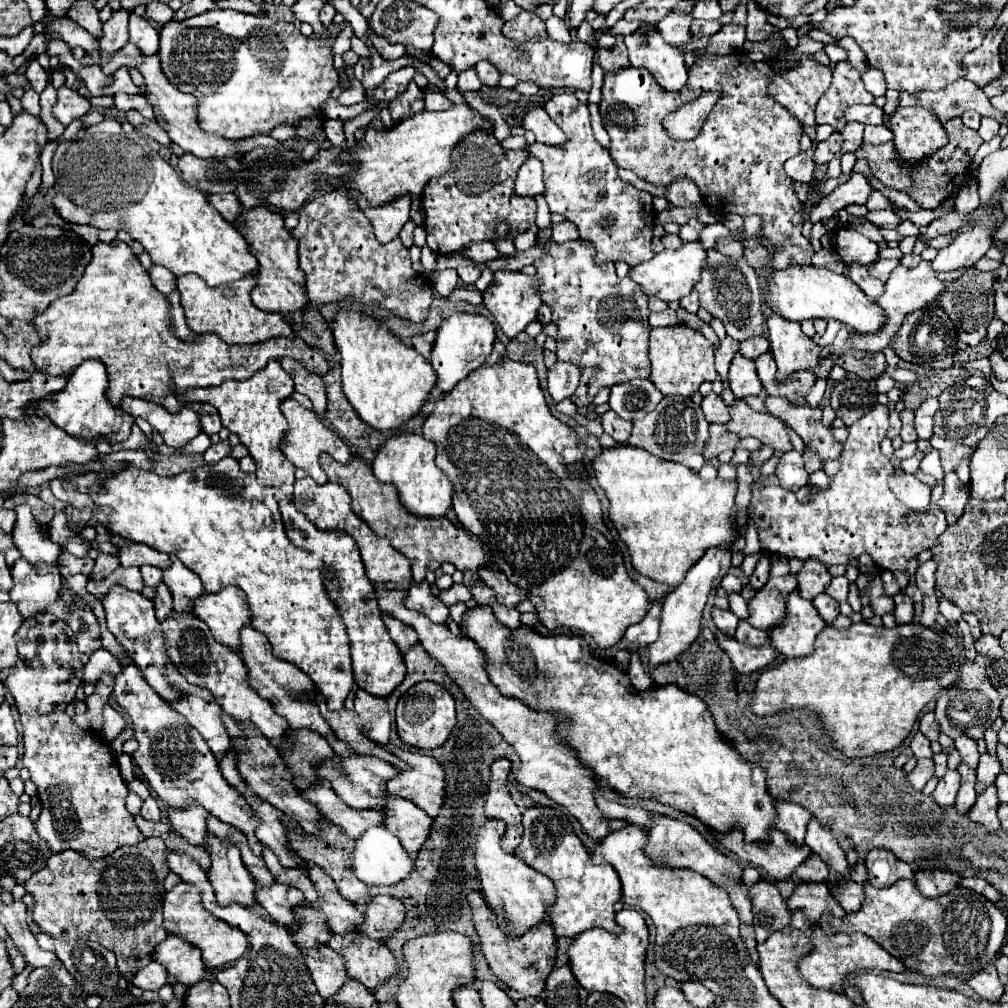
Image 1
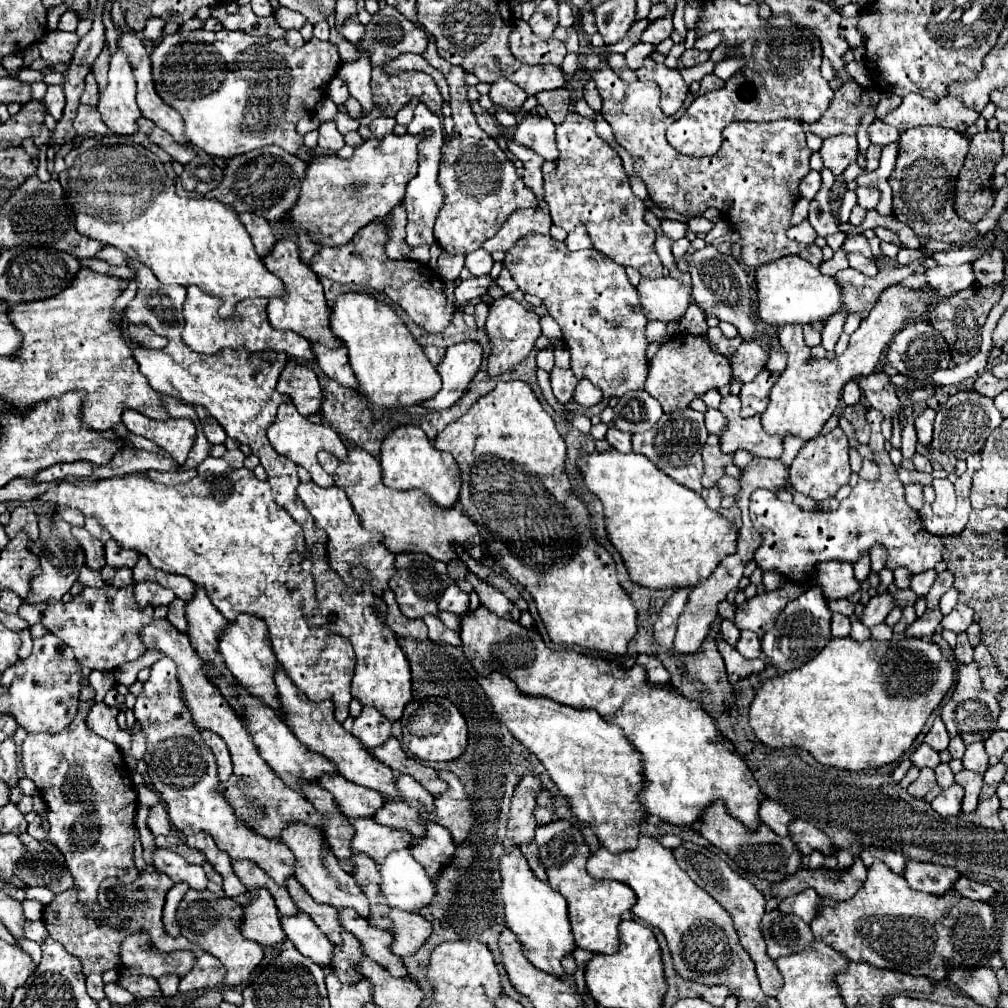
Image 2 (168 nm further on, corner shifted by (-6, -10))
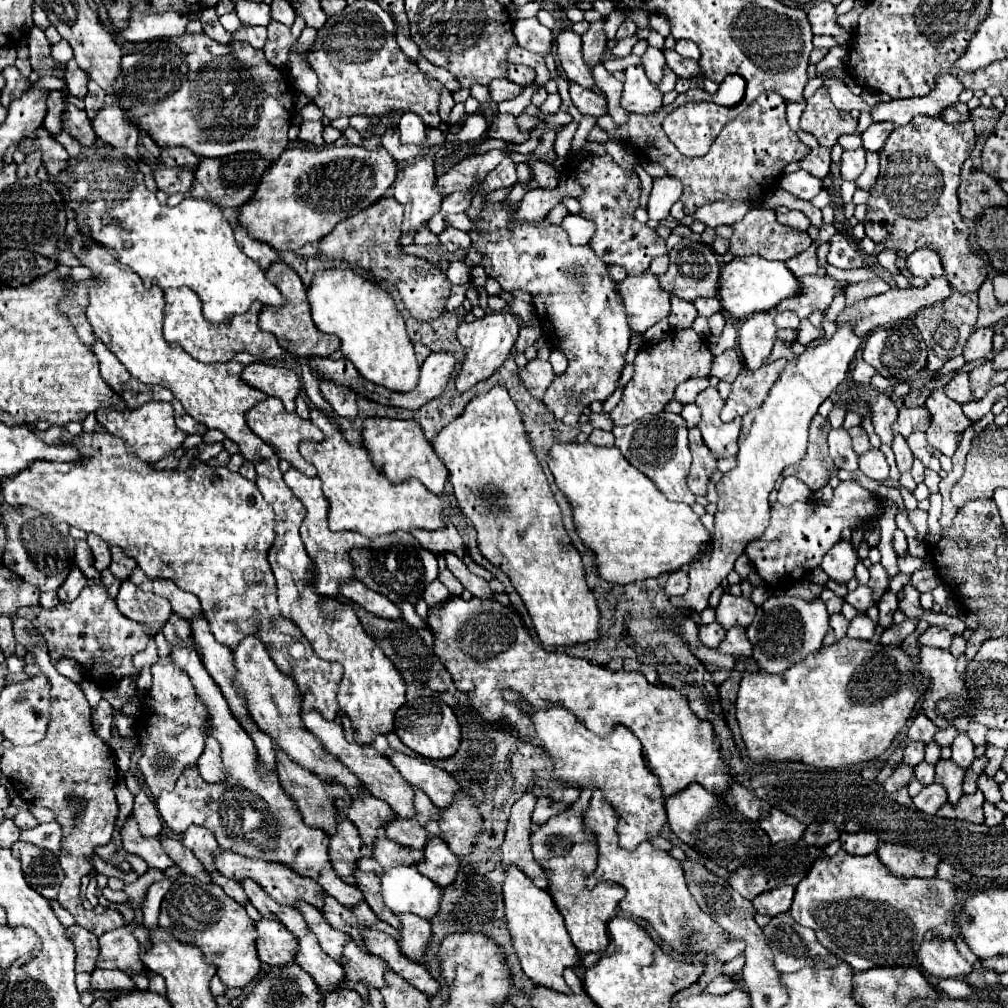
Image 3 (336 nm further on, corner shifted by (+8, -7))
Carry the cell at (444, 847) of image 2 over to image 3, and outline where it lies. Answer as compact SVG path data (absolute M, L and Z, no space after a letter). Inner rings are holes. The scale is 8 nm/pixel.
M429 837L423 853L425 861L417 865L417 871L439 887L451 885L459 873L459 857L447 847L447 843L439 837Z

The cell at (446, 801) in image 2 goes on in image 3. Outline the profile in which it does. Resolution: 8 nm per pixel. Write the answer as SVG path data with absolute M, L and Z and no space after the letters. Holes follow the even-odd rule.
M459 791L453 807L441 813L441 821L429 821L429 825L425 827L429 829L431 835L437 835L443 841L447 841L453 853L457 853L459 857L465 857L473 849L475 837L479 835L481 825L483 825L483 819L473 797Z

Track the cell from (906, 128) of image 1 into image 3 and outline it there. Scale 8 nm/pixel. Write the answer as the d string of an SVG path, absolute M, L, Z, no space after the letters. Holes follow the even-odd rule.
M917 115L909 125L895 127L891 137L885 141L881 155L881 173L877 177L877 183L871 187L871 199L867 201L867 215L865 215L865 231L867 237L873 239L877 245L883 245L885 249L893 249L897 257L907 259L917 249L933 249L941 257L941 265L945 269L945 277L953 291L959 293L975 293L983 281L987 279L987 261L975 253L971 253L969 245L969 227L959 215L959 173L965 163L965 159L971 155L975 145L975 129L973 121L961 121L961 123L945 123L937 117Z

